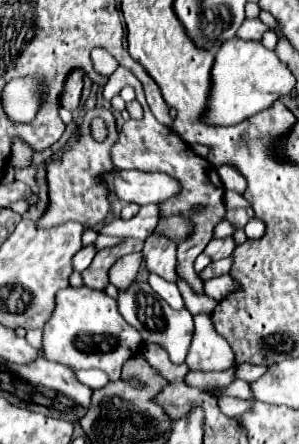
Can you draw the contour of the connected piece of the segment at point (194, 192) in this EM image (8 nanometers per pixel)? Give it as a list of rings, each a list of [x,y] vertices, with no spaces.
[[[119,66],[119,70],[115,70],[115,74],[109,76],[109,82],[103,88],[103,98],[111,100],[113,96],[119,94],[119,88],[123,88],[123,86],[135,88],[137,102],[143,106],[143,120],[129,120],[123,124],[123,128],[119,132],[119,142],[115,142],[115,146],[111,148],[111,160],[113,160],[115,168],[119,168],[119,170],[163,172],[163,174],[169,174],[171,178],[179,180],[179,188],[181,188],[179,194],[175,194],[167,202],[161,202],[159,216],[169,218],[169,216],[177,214],[191,222],[191,234],[177,244],[177,274],[191,286],[191,290],[195,290],[195,294],[203,294],[203,282],[197,276],[197,272],[193,270],[193,262],[203,252],[207,242],[213,238],[215,226],[225,218],[225,200],[223,200],[225,188],[221,184],[217,170],[211,166],[211,162],[207,162],[205,158],[195,154],[171,128],[163,126],[155,120],[155,116],[151,114],[151,110],[145,102],[141,82],[137,80],[137,76],[131,70]]]

